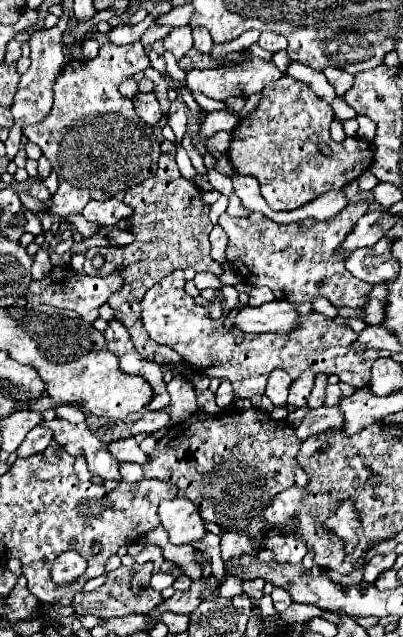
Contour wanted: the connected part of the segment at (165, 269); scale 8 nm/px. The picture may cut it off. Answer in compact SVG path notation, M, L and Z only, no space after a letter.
M163 141L161 143L161 157L159 157L159 169L157 177L147 179L143 183L129 189L123 197L125 205L133 207L133 215L129 219L123 219L131 223L129 233L135 235L135 241L125 247L99 247L97 253L105 255L105 265L99 269L103 277L113 275L115 271L123 277L123 289L119 293L113 293L107 303L115 311L115 317L125 325L125 329L131 335L131 341L135 349L141 353L143 359L155 361L155 363L179 363L181 357L171 347L159 345L145 333L143 323L139 321L139 303L151 285L167 277L175 269L187 269L193 267L195 271L209 271L217 277L223 273L223 263L217 263L211 259L209 251L209 231L213 229L213 223L209 219L209 209L201 197L201 189L185 179L179 173L179 167L175 163L175 143Z

